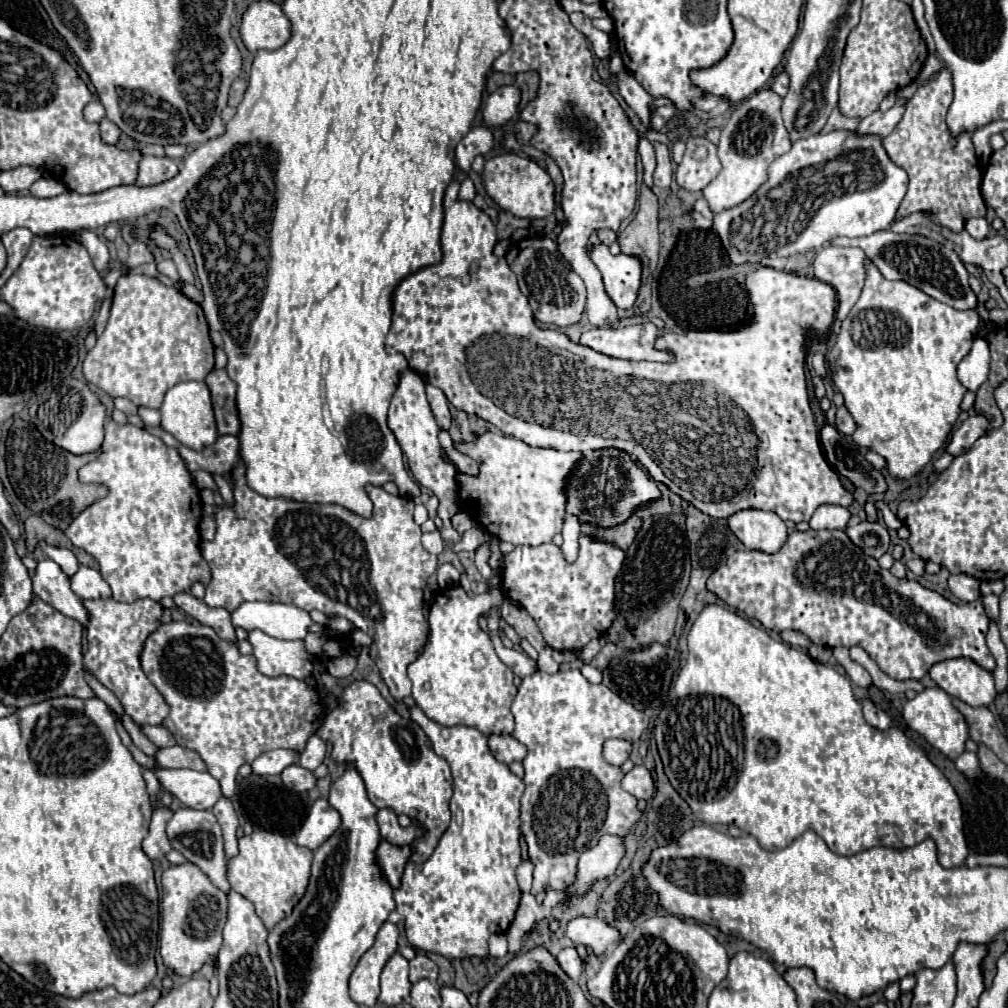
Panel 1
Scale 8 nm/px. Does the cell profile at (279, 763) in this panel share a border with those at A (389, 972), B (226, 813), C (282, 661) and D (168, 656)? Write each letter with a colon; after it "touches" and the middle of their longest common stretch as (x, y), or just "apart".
A: apart
B: apart
C: apart
D: touches (274, 749)

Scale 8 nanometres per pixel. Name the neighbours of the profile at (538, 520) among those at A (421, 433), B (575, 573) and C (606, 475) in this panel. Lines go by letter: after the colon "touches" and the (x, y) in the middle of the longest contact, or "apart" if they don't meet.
A: touches (457, 490)
B: touches (533, 546)
C: touches (567, 481)

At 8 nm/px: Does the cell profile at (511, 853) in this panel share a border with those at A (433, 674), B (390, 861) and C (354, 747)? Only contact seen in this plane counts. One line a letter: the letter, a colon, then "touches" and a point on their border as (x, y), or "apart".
A: touches (450, 725)
B: touches (402, 875)
C: touches (452, 785)

